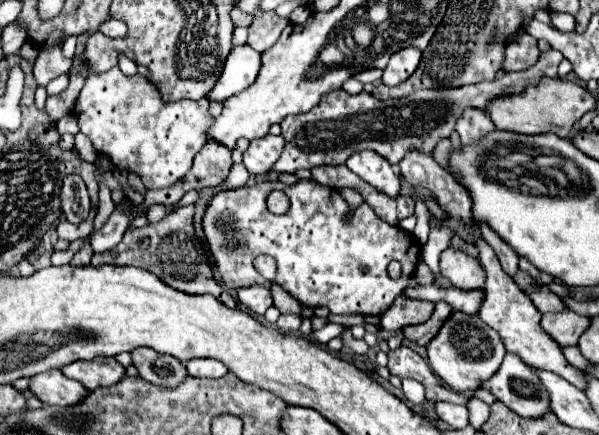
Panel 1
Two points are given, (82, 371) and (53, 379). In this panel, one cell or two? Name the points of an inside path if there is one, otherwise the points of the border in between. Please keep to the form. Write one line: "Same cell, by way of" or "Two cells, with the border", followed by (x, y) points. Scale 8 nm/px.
Two cells, with the border (61, 369), (61, 371), (64, 373), (64, 376), (67, 376), (69, 379), (72, 380), (77, 380), (77, 383), (82, 383), (89, 391)

